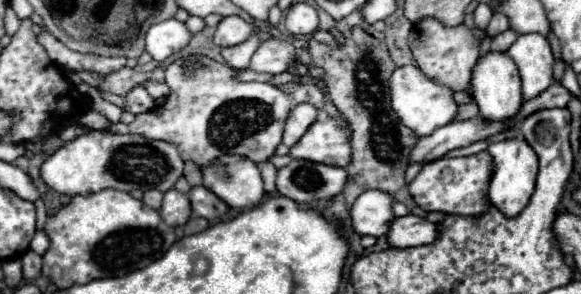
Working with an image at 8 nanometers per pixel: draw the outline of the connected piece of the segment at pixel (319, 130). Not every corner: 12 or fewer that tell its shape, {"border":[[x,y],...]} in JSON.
{"border":[[346,120],[314,122],[290,148],[296,160],[346,168]]}

